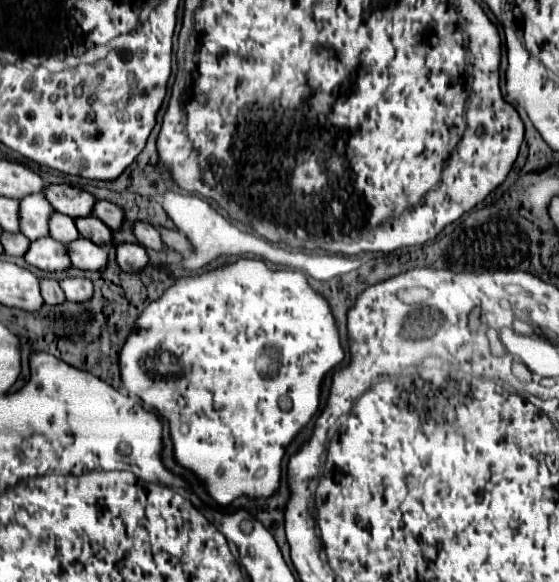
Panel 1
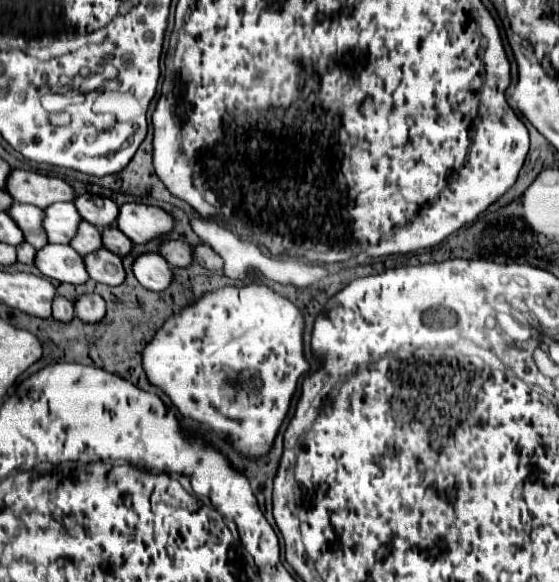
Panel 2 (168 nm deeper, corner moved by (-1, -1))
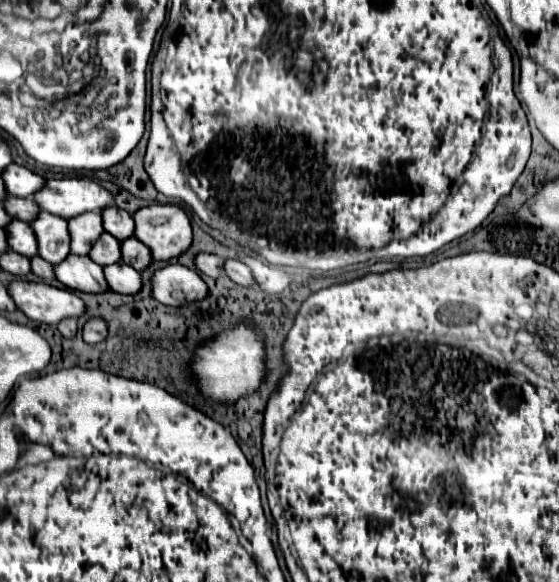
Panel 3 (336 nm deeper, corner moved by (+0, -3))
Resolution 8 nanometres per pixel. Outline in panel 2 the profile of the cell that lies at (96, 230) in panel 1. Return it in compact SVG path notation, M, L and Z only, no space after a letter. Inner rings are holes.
M107 227L107 229L103 229L103 247L105 249L109 249L109 251L113 251L115 255L119 255L119 257L123 257L123 255L127 255L129 253L129 249L131 249L131 239L127 239L117 227Z

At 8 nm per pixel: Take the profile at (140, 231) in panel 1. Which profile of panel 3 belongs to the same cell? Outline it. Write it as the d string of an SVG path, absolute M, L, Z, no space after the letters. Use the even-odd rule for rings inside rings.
M200 253L196 257L196 267L200 273L208 275L208 277L222 277L224 275L224 259L218 255L210 255L210 253Z

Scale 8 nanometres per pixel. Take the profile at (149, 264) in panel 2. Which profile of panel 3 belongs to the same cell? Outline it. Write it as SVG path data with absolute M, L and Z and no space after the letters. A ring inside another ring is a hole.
M168 265L154 273L152 295L164 305L182 307L192 301L208 297L208 285L202 281L196 269L184 265Z

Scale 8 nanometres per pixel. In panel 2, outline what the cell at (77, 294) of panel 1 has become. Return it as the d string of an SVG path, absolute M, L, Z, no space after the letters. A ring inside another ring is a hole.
M85 293L75 299L75 315L85 323L95 323L105 317L105 301L97 293Z

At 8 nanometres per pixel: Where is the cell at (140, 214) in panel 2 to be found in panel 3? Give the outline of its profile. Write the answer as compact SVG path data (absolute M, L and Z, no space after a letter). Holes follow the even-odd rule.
M150 205L134 213L136 237L152 249L156 261L180 257L192 245L192 225L178 205Z

